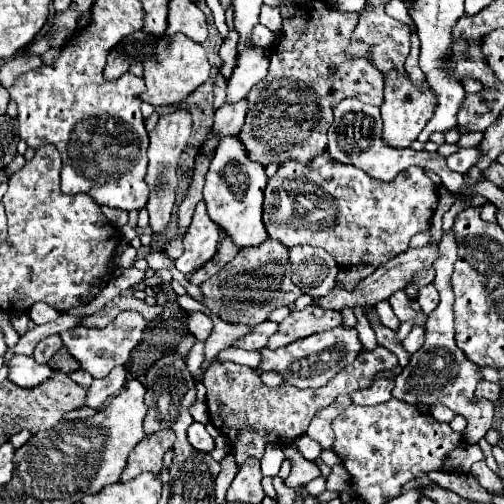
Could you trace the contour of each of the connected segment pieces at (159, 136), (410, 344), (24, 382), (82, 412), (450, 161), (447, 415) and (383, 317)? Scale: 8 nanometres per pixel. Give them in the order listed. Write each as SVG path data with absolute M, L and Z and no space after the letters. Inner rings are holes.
M180 106L164 116L160 116L156 128L150 132L150 146L148 146L148 172L146 182L150 188L150 198L146 204L146 210L150 212L150 230L156 236L166 234L166 228L172 218L174 202L176 202L176 188L178 188L178 162L188 146L188 140L192 136L192 112L186 106Z
M414 326L408 338L402 342L402 346L408 354L414 354L422 346L422 342L424 342L424 326Z
M17 354L10 361L8 379L20 388L36 388L48 382L56 370L48 364L38 364L33 356Z
M82 407L78 410L66 412L63 418L65 420L75 420L75 419L86 420L86 418L92 418L92 416L96 414L96 412L97 410L91 409L89 407Z
M478 146L474 148L460 148L458 152L454 152L452 156L446 158L446 164L450 170L466 174L472 166L476 166L476 162L482 158L482 150Z
M432 406L432 408L430 408L430 414L432 414L438 422L452 422L452 418L456 416L450 408L444 408L444 406Z
M384 300L384 301L377 303L376 310L379 314L381 323L384 326L386 326L394 331L398 330L401 322L394 314L388 300Z

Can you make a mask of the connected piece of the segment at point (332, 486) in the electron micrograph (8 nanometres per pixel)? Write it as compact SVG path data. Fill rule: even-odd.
M342 464L332 466L332 474L326 478L326 489L329 491L343 491L350 482L350 474Z

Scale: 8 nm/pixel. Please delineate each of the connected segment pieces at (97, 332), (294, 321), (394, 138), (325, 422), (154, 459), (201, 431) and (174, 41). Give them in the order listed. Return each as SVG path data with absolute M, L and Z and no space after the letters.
M124 310L106 328L84 328L84 326L76 326L76 328L70 328L70 330L62 332L60 336L62 336L64 346L68 348L68 352L80 362L80 366L86 372L90 372L94 378L104 378L116 366L124 364L130 358L130 352L134 350L134 346L142 338L144 326L146 326L146 320L142 318L140 312L136 312L136 310Z
M306 306L304 310L290 312L290 316L280 322L278 332L268 342L268 348L274 350L274 348L286 346L294 340L306 338L316 332L324 332L324 330L330 330L330 328L336 328L342 324L344 324L342 312L324 310L320 306Z
M390 70L386 74L386 86L384 86L384 104L382 104L382 120L384 120L384 132L382 138L390 142L390 146L410 146L422 128L428 124L428 120L434 116L436 110L436 92L424 78L420 86L416 86L408 74L400 70Z
M340 396L338 400L334 400L328 408L322 408L310 422L310 428L308 428L308 436L312 440L316 440L322 448L332 448L332 440L334 440L334 434L332 434L332 420L342 414L342 410L346 410L350 406L350 396Z
M160 430L156 434L146 436L130 454L128 466L122 472L120 480L130 480L138 476L140 472L160 472L162 470L162 458L166 450L170 450L176 442L176 434L172 430Z
M194 422L194 426L190 426L188 440L196 450L202 450L202 452L212 452L214 450L214 438L208 434L204 424L200 424L200 422Z
M164 34L162 40L158 42L156 56L150 62L142 62L142 66L144 66L142 78L148 90L140 98L154 106L178 104L186 100L186 96L194 92L202 82L210 78L210 64L208 64L202 44L192 42L190 38L184 38L184 34L174 34L174 36Z

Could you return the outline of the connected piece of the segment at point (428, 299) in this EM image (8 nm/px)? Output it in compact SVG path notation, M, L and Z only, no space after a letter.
M428 284L418 292L418 304L424 312L432 312L438 306L438 290L434 284Z

